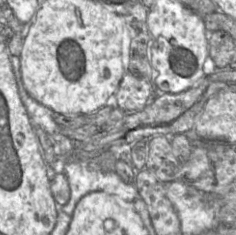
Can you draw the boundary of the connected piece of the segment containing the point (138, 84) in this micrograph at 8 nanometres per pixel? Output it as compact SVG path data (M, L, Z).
M126 71L114 98L118 108L129 114L143 110L153 98L153 94L154 86L150 81Z

